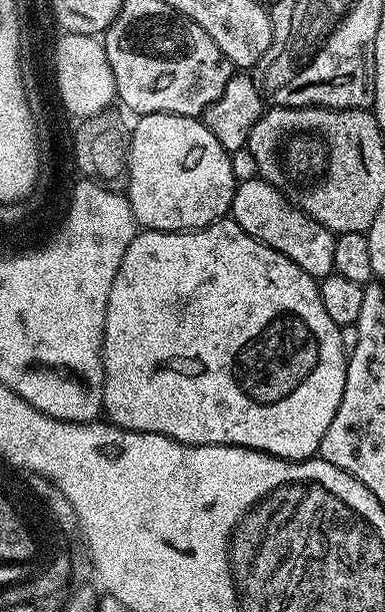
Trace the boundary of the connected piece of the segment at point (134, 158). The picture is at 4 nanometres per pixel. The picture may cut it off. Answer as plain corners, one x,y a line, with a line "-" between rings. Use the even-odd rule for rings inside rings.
144,114
138,119
139,122
129,134
129,161
127,164
125,189
126,197
131,200
131,207
135,213
136,223
140,227
149,230
169,230
172,232
182,232
185,230
201,230
204,226
212,226
213,223
219,221
230,211
231,201
235,195
237,185
237,177
235,178
235,170
231,167
232,155
225,148
221,148
221,144
217,144
217,136
213,136
213,132
209,132
209,128
198,117
190,118
189,116
181,116
180,114

